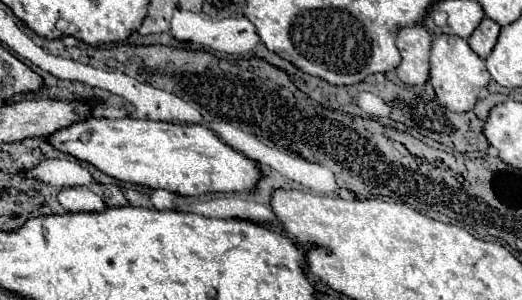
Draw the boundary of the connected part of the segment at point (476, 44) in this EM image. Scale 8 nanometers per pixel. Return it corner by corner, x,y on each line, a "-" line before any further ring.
484,18
484,20
480,22
480,26
478,26
478,28
472,32
472,36
468,38
468,44
470,44
470,48
472,48
480,58
486,58
486,56
492,52
494,44
496,44
496,40
498,40
498,34
500,34
500,26
498,26
494,20

